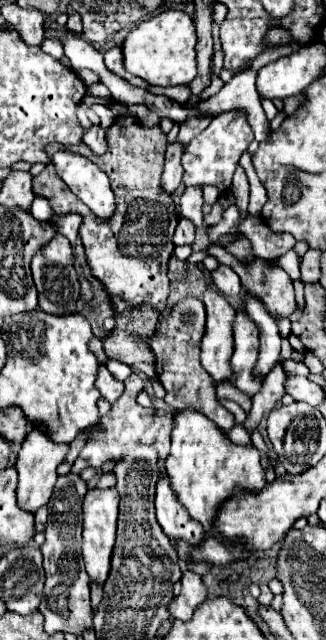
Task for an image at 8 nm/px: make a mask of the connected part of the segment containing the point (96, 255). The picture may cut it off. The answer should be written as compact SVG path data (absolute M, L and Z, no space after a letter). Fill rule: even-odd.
M138 122L130 126L109 128L106 132L108 152L104 156L92 154L84 143L64 146L52 143L46 146L46 154L60 150L73 151L88 156L100 166L110 178L112 190L116 194L116 214L110 220L98 220L58 178L52 164L48 164L38 176L32 178L32 190L36 196L44 196L56 214L76 212L84 218L80 226L80 238L86 250L86 262L96 280L102 282L114 312L126 312L148 302L148 296L156 292L162 284L168 284L168 260L174 252L174 230L178 224L176 208L172 196L160 188L160 176L166 152L166 134L154 126L146 128ZM150 242L150 244L144 244Z

